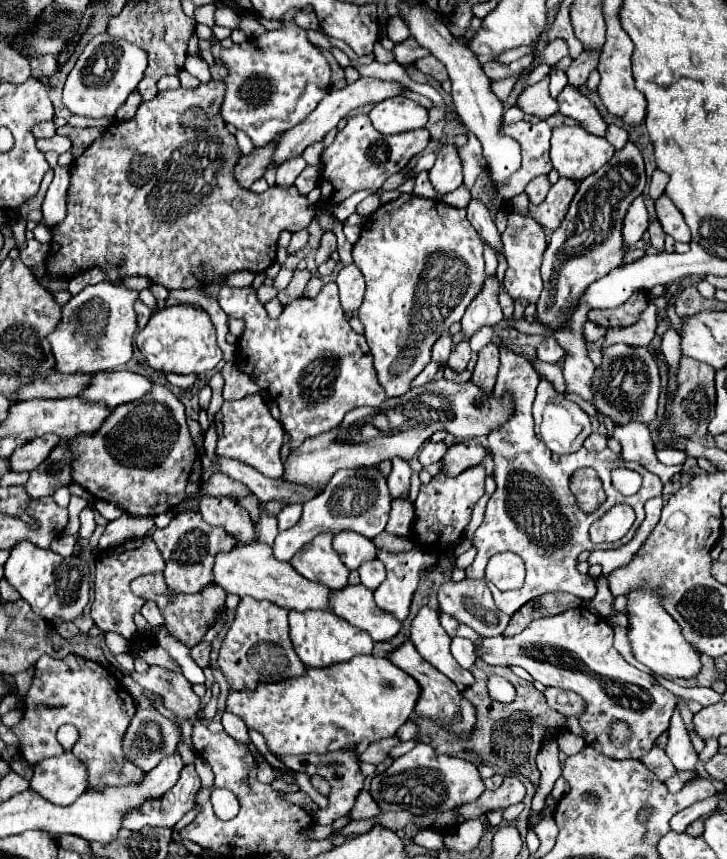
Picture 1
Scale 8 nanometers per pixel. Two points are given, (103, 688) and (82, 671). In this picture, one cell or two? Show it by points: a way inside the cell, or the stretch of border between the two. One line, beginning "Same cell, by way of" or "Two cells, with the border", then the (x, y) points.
Same cell, by way of (93, 681)

